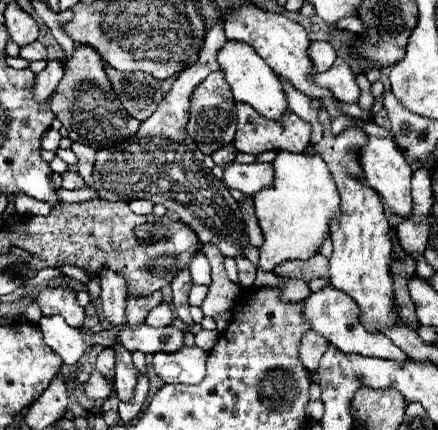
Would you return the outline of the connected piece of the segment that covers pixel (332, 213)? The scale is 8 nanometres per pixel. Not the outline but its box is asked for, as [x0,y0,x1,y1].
[254,152,340,270]

